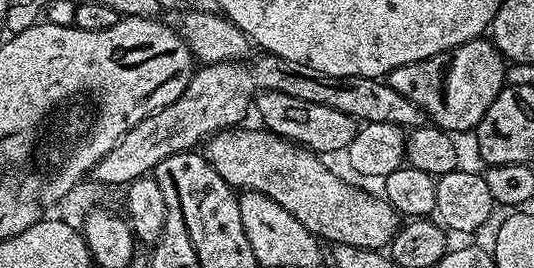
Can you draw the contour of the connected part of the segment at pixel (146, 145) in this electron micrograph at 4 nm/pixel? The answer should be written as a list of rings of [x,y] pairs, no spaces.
[[[263,52],[258,56],[262,57],[255,61],[202,65],[191,77],[188,87],[184,87],[180,99],[136,123],[136,127],[125,133],[116,147],[112,147],[112,151],[94,165],[92,177],[106,185],[125,187],[131,181],[153,174],[154,168],[168,159],[168,155],[197,150],[214,134],[237,126],[241,122],[238,120],[246,112],[251,112],[254,99],[261,92],[280,91],[284,95],[296,95],[296,99],[308,99],[308,103],[324,103],[328,107],[336,107],[336,111],[344,111],[344,115],[359,123],[396,123],[406,131],[423,124],[422,109],[416,107],[412,99],[404,99],[400,91],[392,91],[390,84],[378,77],[321,73],[304,63],[292,63],[292,59],[277,57],[275,53]]]

